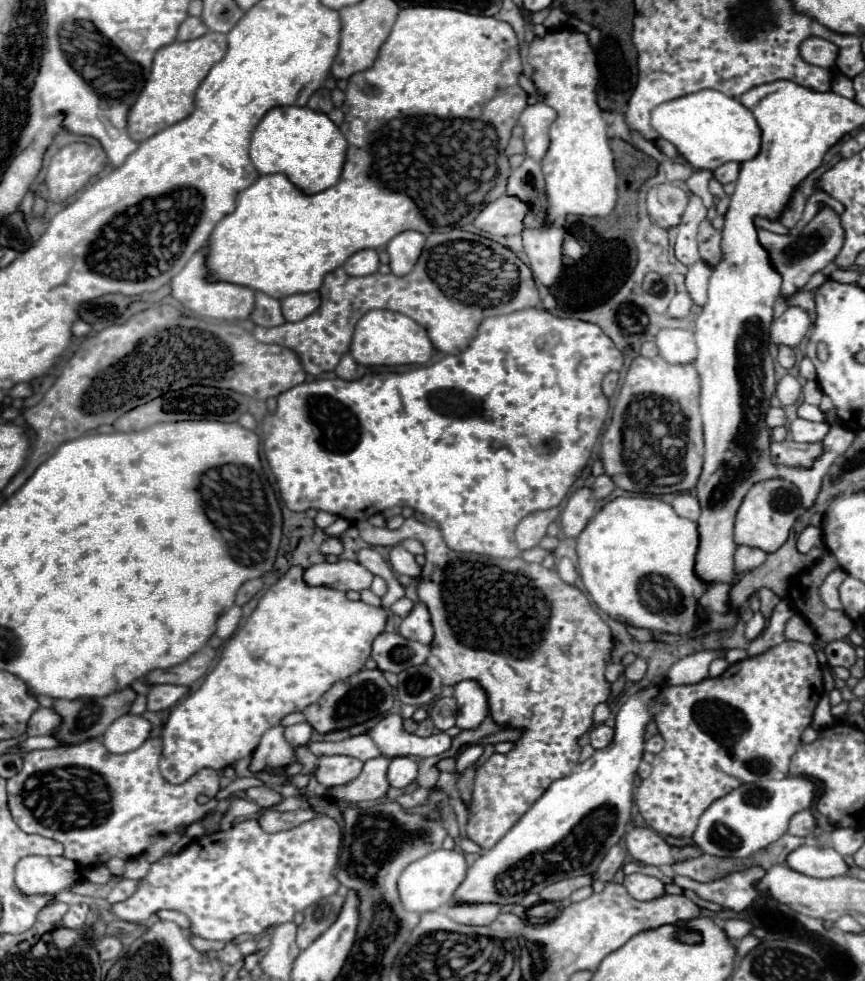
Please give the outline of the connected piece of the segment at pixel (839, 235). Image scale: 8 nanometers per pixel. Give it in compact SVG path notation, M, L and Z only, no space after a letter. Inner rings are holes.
M822 209L800 235L778 235L766 229L758 229L758 243L768 251L770 265L782 275L782 297L790 299L810 281L814 273L822 271L834 261L836 253L840 251L840 245L844 243L844 229L840 225L838 215L832 209Z

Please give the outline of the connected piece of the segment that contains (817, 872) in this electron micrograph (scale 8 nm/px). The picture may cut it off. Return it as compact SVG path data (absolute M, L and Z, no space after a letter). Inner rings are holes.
M800 845L786 857L786 865L808 877L840 877L848 873L848 865L840 853L816 845Z

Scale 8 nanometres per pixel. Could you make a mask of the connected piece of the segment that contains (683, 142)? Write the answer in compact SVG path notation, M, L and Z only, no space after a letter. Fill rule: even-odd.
M702 89L668 103L658 105L652 111L652 127L676 145L678 153L686 157L692 167L716 171L728 161L750 161L760 153L760 127L748 107L738 99L728 97L716 89Z

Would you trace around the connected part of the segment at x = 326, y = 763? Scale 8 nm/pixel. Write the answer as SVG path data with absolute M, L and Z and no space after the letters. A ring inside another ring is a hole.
M332 755L332 757L320 757L320 767L316 769L316 781L332 787L332 785L346 785L352 781L352 777L360 775L360 769L364 763L356 757L342 757L342 755Z

